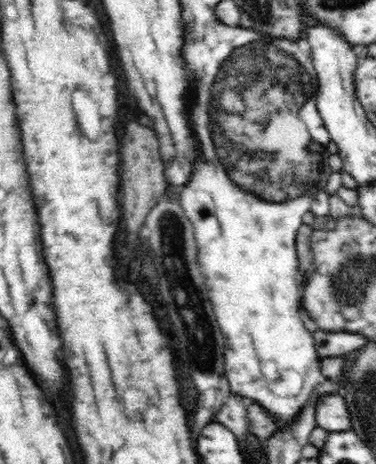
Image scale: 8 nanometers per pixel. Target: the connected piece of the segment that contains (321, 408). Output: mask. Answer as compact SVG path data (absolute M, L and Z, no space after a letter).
M339 394L326 395L318 401L315 420L327 432L353 430L347 402Z

